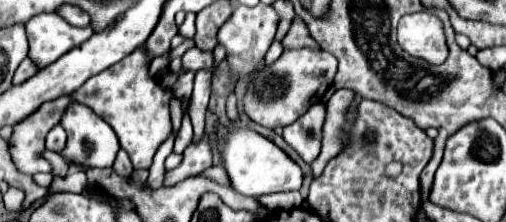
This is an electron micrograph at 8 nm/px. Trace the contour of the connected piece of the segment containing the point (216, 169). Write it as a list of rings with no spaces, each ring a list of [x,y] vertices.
[[[211,166],[207,172],[203,172],[203,176],[211,176],[211,180],[215,180],[215,182],[219,182],[219,184],[229,184],[229,180],[227,180],[227,172],[223,170],[223,166]]]

